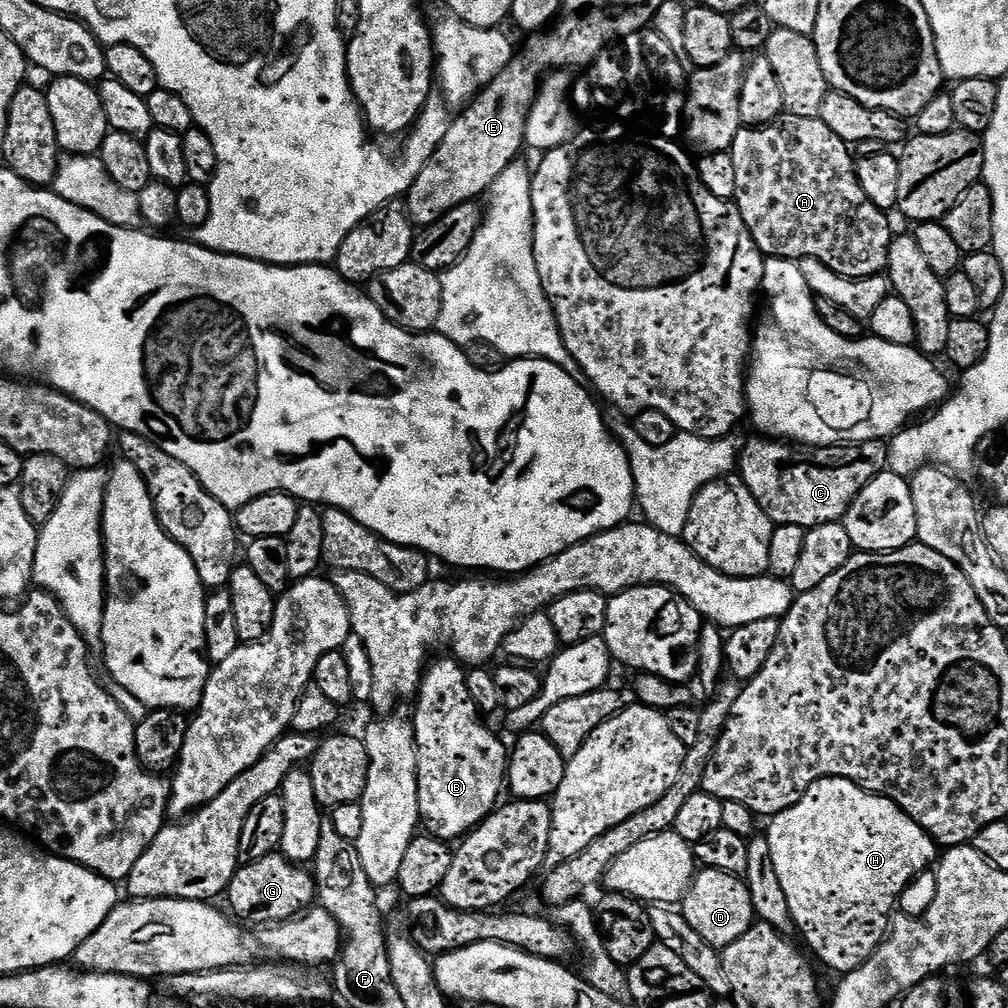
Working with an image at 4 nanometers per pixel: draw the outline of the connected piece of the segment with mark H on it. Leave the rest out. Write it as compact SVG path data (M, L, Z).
M827 776L818 782L814 782L810 786L810 790L806 790L806 794L802 794L799 802L794 806L790 806L790 810L782 810L777 816L771 817L769 824L772 825L766 829L766 835L770 842L770 855L774 857L774 870L778 874L778 879L782 882L782 891L786 894L786 906L790 906L790 914L792 915L795 931L797 933L800 931L801 938L808 943L809 949L807 948L807 951L817 961L820 959L826 967L833 968L837 974L858 970L858 966L862 966L862 962L866 962L876 953L878 946L884 941L890 931L890 921L897 911L896 899L907 890L908 883L915 876L922 875L928 867L929 871L938 860L938 845L936 841L932 839L929 832L922 830L922 826L918 826L918 822L914 822L914 818L906 815L894 801L889 800L883 794L868 792L854 782L837 776Z

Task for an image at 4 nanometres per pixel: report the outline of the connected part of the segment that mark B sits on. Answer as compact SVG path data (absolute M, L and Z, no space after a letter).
M455 658L447 659L433 659L425 667L415 701L416 716L411 717L411 722L416 731L420 819L427 835L456 842L477 828L501 803L510 748L480 721L482 713L470 698L465 665Z

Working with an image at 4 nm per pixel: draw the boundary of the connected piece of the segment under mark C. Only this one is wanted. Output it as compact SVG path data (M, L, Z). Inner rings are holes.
M756 438L738 452L738 476L754 494L754 502L762 506L764 513L772 519L773 525L789 524L810 529L823 524L843 521L848 515L848 507L858 498L860 491L874 477L885 471L890 464L890 448L885 441L871 440L861 444L841 444L827 448L793 446L788 442L777 442L772 438Z

